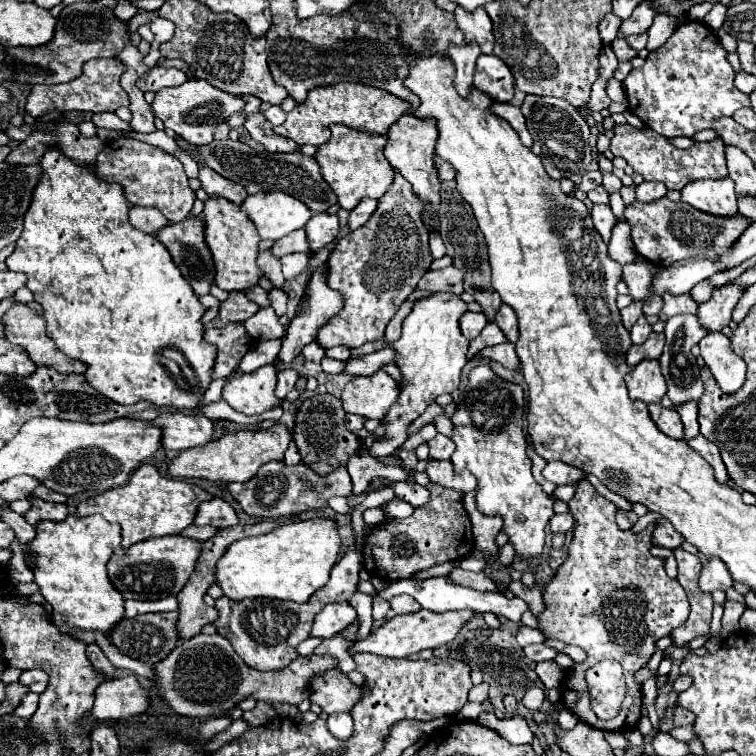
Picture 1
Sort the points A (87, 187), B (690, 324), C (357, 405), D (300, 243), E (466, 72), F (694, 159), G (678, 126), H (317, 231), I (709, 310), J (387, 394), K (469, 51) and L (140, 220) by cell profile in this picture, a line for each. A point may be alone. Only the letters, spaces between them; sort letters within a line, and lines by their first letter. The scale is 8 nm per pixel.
A
B
C J
D
E K
F
G
H
I
L

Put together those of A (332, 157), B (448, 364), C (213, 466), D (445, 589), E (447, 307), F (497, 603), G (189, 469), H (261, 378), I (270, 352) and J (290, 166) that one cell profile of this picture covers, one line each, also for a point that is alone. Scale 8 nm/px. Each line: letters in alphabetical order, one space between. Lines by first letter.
A
B E
C G
D F
H
I
J

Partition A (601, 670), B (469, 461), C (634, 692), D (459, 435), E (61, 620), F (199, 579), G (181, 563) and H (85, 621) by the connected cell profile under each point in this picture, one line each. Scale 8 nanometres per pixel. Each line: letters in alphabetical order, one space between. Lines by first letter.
A
B D
C
E H
F
G

